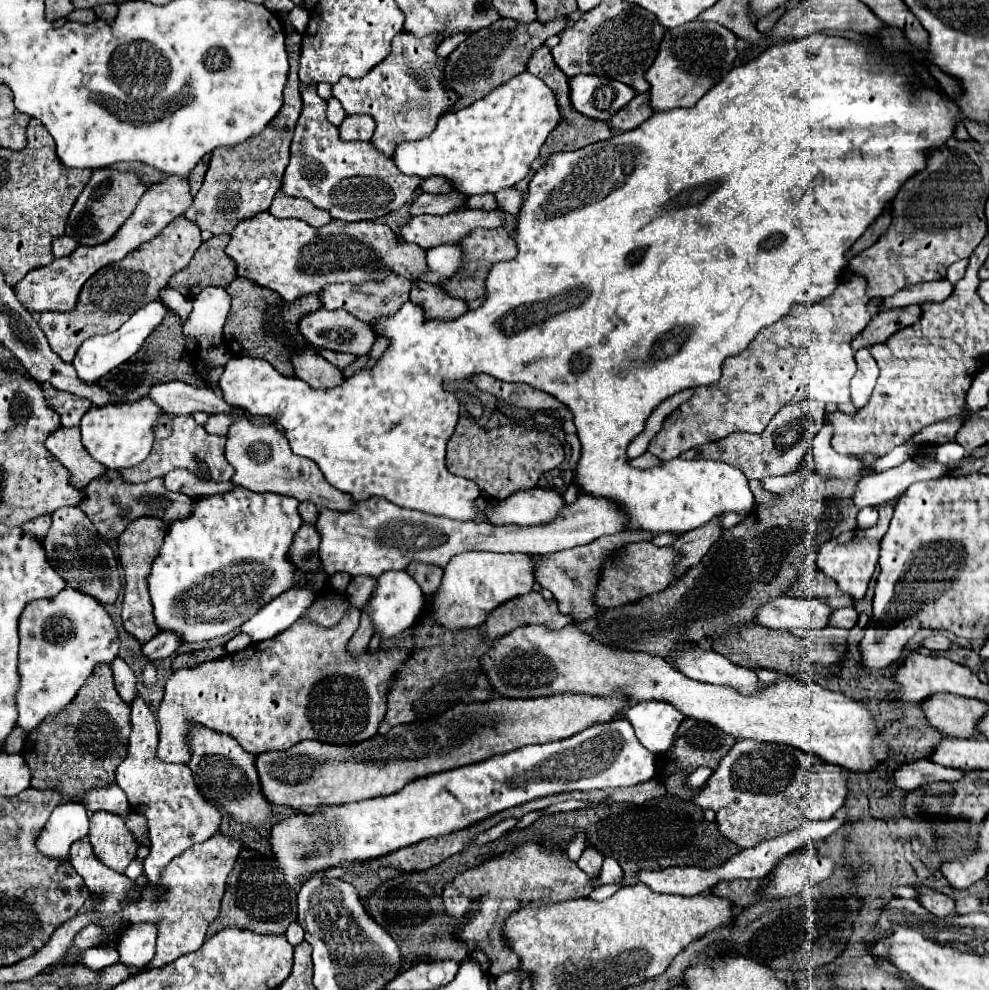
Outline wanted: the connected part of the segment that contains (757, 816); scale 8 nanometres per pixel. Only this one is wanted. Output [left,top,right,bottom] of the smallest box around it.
[694,741,848,849]

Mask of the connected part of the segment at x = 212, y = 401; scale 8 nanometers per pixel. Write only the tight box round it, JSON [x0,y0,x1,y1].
[148,381,232,415]

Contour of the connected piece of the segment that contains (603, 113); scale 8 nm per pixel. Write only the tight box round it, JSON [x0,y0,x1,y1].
[568,75,636,121]

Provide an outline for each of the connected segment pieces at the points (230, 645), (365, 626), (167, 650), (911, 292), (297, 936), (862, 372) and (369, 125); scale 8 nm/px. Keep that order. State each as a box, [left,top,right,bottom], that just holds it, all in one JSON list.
[[225,632,251,654],[348,613,374,655],[142,633,180,661],[882,279,952,309],[286,923,304,947],[850,349,880,409],[338,115,376,141]]

